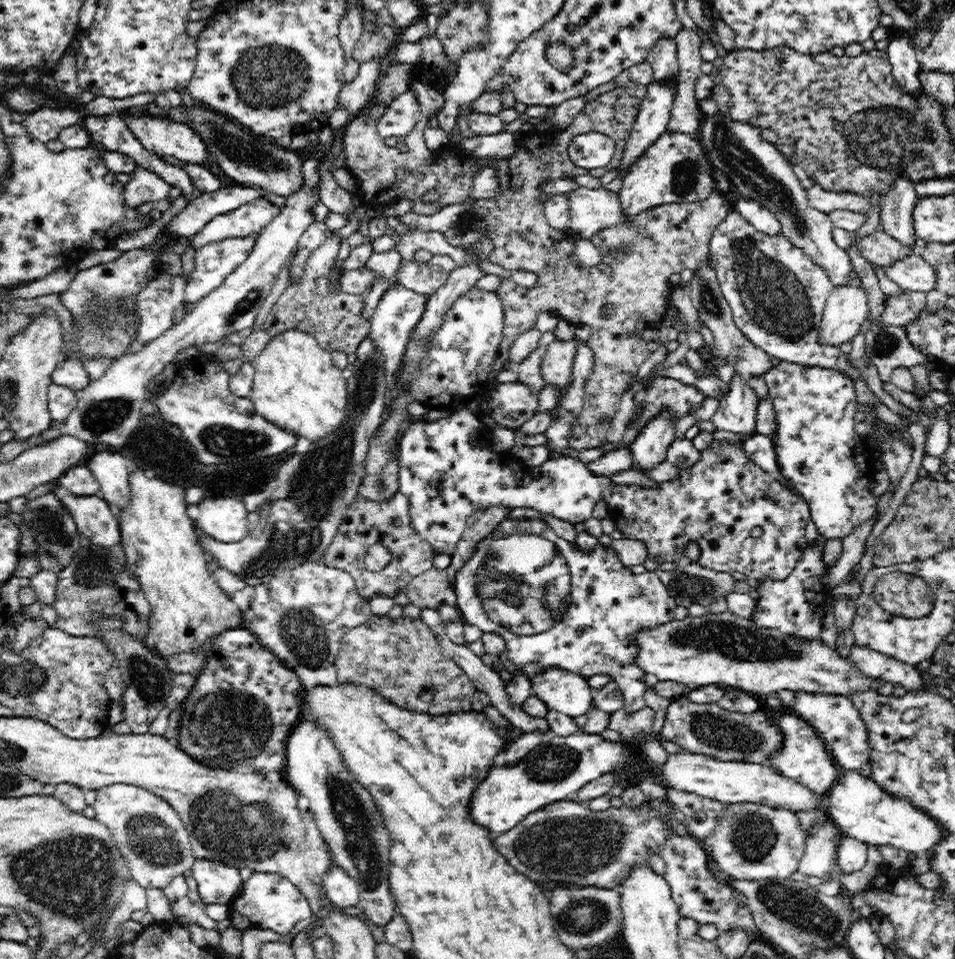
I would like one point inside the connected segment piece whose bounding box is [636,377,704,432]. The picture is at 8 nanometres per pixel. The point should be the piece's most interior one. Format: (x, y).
(665, 395)

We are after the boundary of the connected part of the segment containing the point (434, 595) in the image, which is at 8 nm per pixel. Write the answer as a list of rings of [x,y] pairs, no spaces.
[[[430,568],[416,576],[405,590],[409,604],[419,609],[437,609],[445,599],[445,592],[450,587],[446,570]]]

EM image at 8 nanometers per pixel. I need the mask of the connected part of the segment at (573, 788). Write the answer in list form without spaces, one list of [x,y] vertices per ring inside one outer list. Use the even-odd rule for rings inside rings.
[[[577,732],[569,736],[556,736],[549,741],[542,741],[530,754],[526,755],[522,760],[516,761],[510,765],[496,765],[489,770],[484,781],[477,786],[477,792],[472,796],[472,813],[470,818],[473,822],[482,824],[488,832],[495,837],[504,836],[508,830],[514,829],[522,822],[528,814],[535,810],[541,809],[543,806],[553,802],[569,800],[584,785],[588,785],[590,781],[596,781],[603,774],[620,772],[626,780],[634,782],[638,776],[651,772],[656,776],[657,770],[653,770],[653,766],[649,762],[644,762],[642,758],[638,758],[634,752],[630,754],[630,750],[626,748],[626,744],[616,744],[614,741],[606,740],[599,734],[588,734],[586,732]]]

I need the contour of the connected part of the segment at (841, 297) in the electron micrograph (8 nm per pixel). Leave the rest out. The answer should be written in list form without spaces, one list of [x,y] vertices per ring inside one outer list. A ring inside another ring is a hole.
[[[840,285],[833,287],[823,310],[818,341],[823,346],[840,347],[858,334],[867,317],[868,305],[864,287]]]

